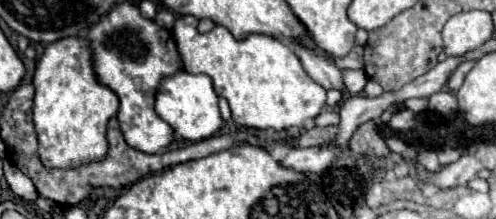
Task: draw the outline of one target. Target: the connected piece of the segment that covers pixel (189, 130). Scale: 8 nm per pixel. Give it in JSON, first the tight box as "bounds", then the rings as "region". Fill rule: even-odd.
{"bounds":[156,70,220,142],"region":[[[180,70],[172,76],[162,78],[158,92],[156,92],[156,114],[172,126],[174,132],[178,132],[184,140],[198,142],[204,138],[210,138],[220,126],[220,110],[218,110],[218,96],[212,88],[212,80],[208,76],[200,74],[188,74],[186,70]]]}

